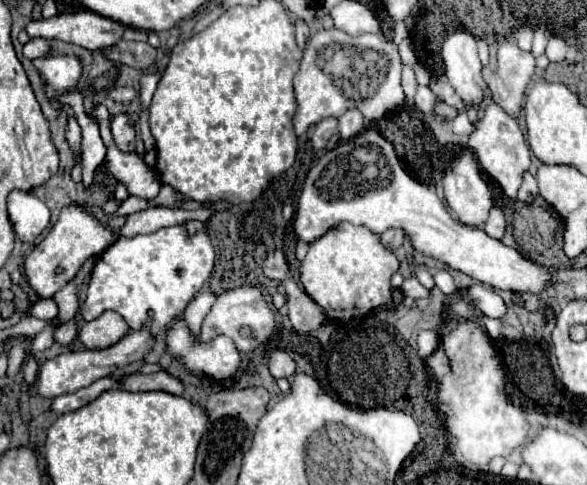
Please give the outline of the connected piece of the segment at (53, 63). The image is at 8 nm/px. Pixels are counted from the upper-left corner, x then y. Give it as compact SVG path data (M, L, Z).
M51 55L32 60L43 79L43 91L49 105L57 111L67 111L69 105L57 101L59 95L71 93L79 87L83 75L83 63L77 55Z

